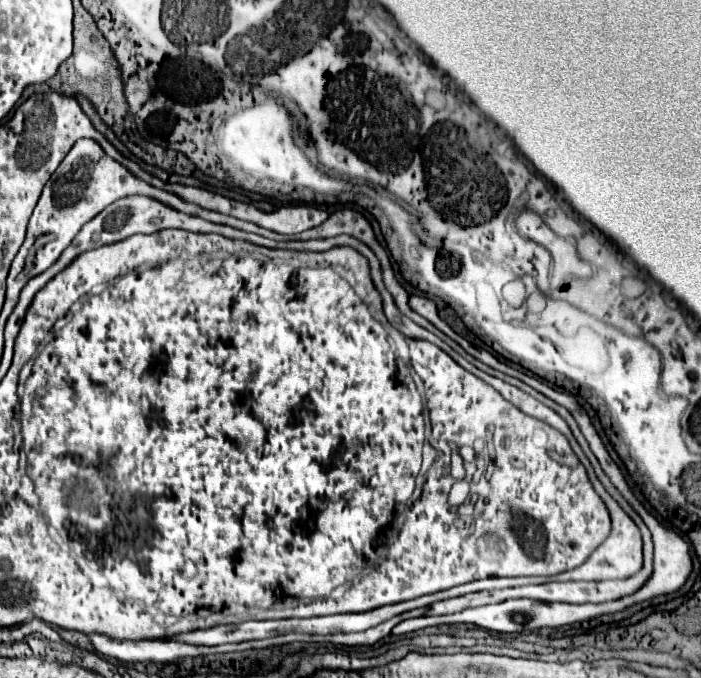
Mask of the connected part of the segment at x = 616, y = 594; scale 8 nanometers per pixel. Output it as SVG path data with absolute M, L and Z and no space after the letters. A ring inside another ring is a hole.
M632 512L628 516L634 520L634 524L638 524L638 528L642 532L644 564L642 564L640 572L636 572L630 578L586 582L586 600L590 600L590 602L608 602L608 600L616 600L616 598L622 598L626 594L632 594L648 580L648 576L652 572L652 538L650 538L650 530L646 528L646 524L642 522L642 518L636 512Z

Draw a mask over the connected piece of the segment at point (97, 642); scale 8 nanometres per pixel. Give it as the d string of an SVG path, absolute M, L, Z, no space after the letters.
M88 634L90 644L96 652L116 658L120 662L174 662L186 656L208 656L208 654L222 654L222 652L238 652L248 649L262 649L270 647L269 638L251 640L218 646L190 646L178 642L162 642L162 640L146 640L146 642L130 642L130 640L110 640L108 636Z

